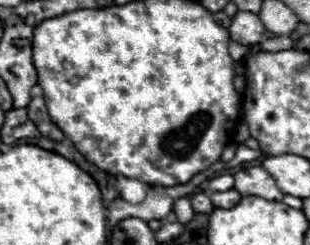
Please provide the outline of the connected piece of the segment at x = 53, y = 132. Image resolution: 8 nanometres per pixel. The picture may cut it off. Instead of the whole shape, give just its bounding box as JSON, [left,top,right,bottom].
[27,96,65,142]

